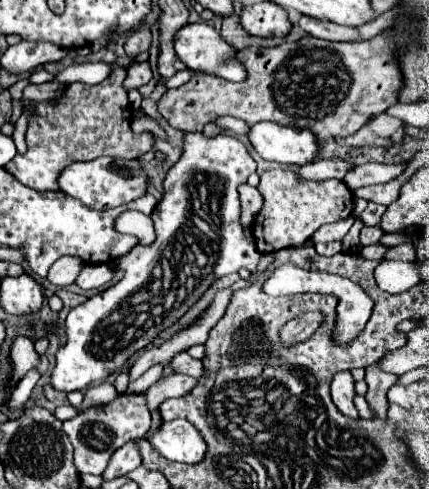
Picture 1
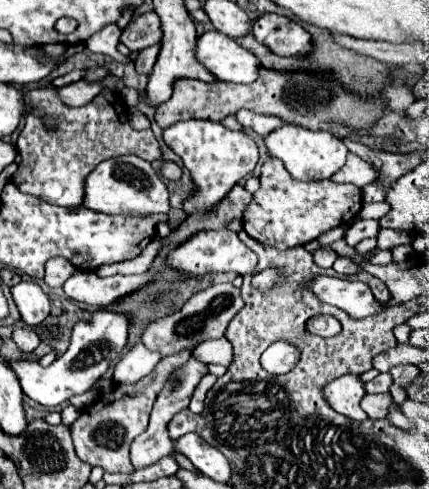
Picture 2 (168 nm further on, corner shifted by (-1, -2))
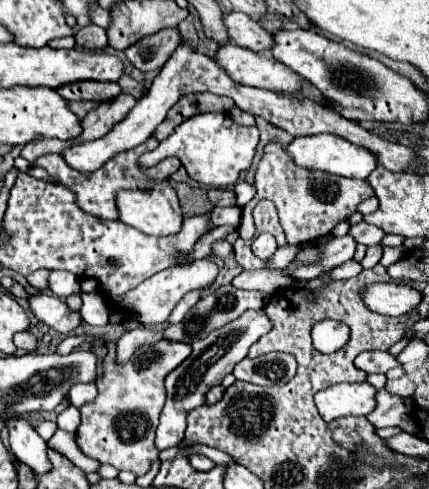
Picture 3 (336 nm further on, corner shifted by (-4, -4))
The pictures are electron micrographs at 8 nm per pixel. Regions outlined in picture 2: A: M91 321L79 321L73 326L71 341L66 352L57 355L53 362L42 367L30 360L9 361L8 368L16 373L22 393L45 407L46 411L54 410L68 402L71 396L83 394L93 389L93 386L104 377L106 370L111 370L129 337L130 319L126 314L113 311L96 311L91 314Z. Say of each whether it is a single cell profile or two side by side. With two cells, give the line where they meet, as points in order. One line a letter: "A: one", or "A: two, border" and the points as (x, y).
A: one

